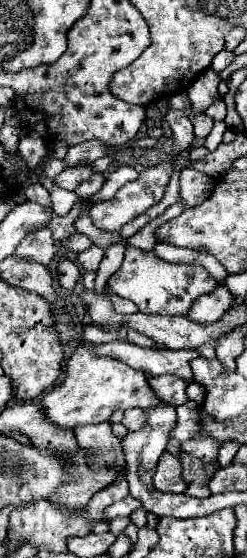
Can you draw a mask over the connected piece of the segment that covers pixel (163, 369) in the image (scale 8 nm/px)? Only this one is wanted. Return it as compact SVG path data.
M110 342L110 344L98 344L96 348L100 354L114 356L128 364L134 370L140 370L148 376L160 376L160 374L174 374L186 382L192 382L192 370L190 360L196 356L194 350L152 350L152 348L140 348L130 342Z

